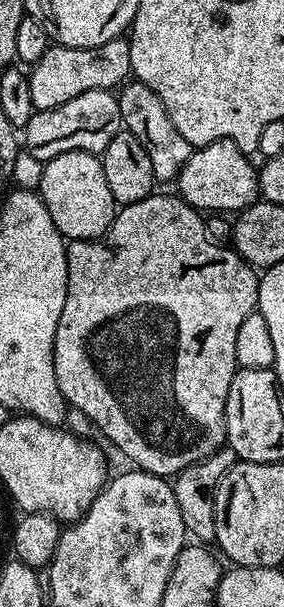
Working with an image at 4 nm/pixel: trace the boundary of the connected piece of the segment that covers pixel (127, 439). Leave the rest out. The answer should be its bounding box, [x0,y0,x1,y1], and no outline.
[54,192,260,476]

